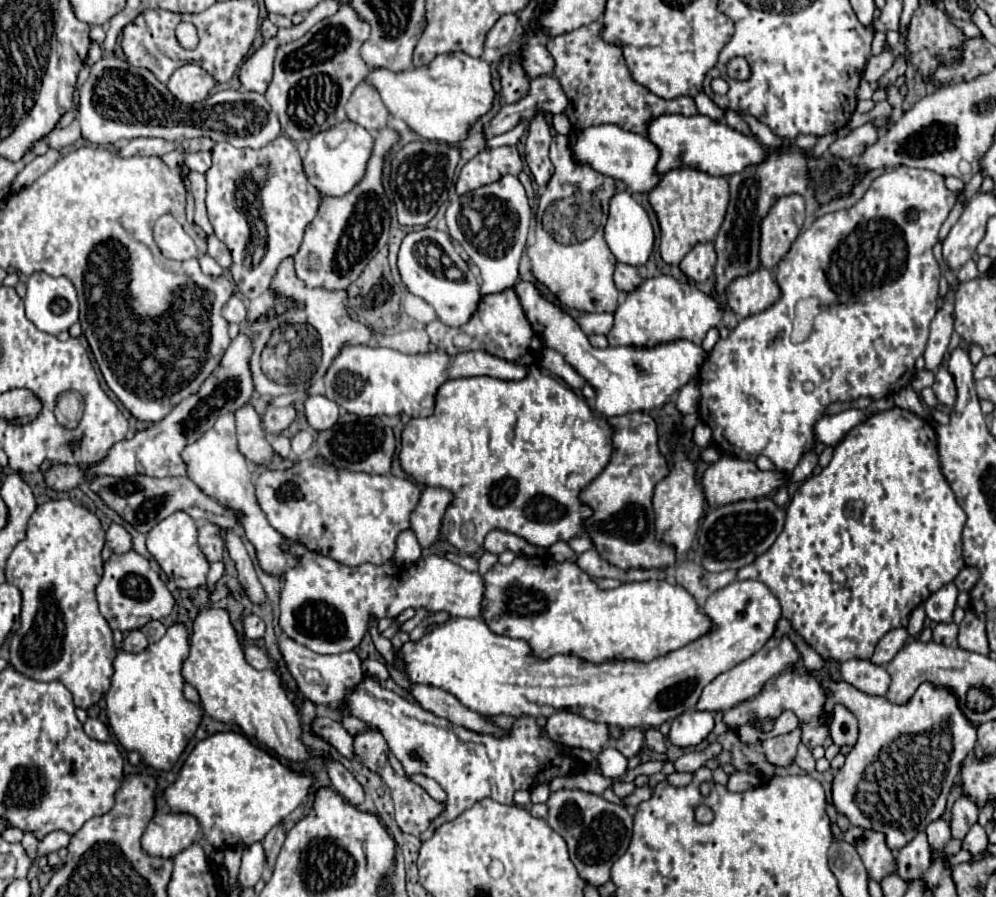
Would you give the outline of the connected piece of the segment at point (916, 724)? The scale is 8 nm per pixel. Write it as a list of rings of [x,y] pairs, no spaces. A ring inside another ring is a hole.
[[[794,668],[794,670],[810,674],[818,682],[822,682],[822,686],[832,692],[834,702],[846,706],[858,718],[860,724],[858,742],[846,754],[846,762],[838,770],[832,782],[832,800],[836,810],[846,814],[850,818],[850,824],[854,826],[884,832],[890,850],[898,852],[918,832],[924,832],[930,822],[938,820],[944,814],[946,798],[954,784],[954,778],[958,776],[958,766],[962,766],[962,762],[974,750],[976,744],[974,724],[964,716],[958,704],[958,696],[950,688],[940,688],[930,682],[922,682],[906,704],[892,704],[884,696],[870,696],[850,686],[848,682],[834,680],[822,672],[804,670],[804,668]]]

